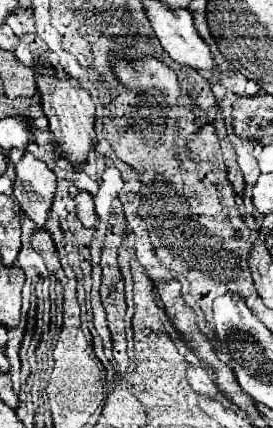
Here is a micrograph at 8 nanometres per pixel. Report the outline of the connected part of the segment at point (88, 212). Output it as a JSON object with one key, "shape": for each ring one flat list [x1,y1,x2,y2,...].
{"shape":[[85,190,77,192,75,196,75,212,79,216,79,220,83,222,85,228,95,228,97,224,97,214,95,214,95,204,93,204,93,196]]}

